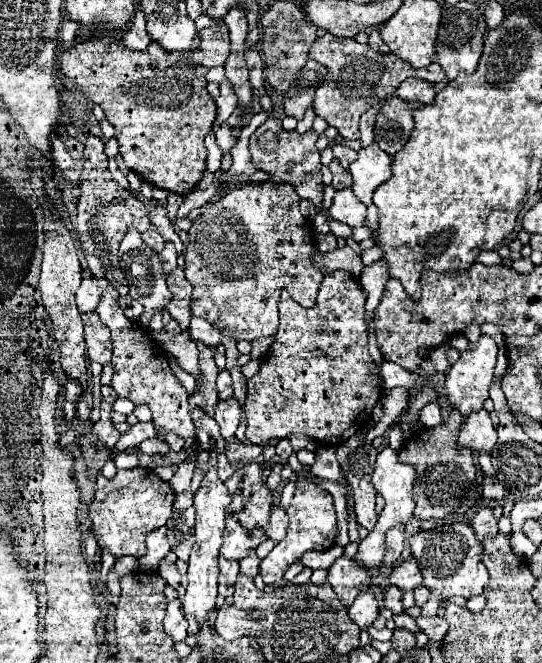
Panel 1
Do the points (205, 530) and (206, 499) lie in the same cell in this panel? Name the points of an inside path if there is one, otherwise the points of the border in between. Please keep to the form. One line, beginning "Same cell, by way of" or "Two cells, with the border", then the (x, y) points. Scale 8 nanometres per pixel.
Same cell, by way of (206, 515)

